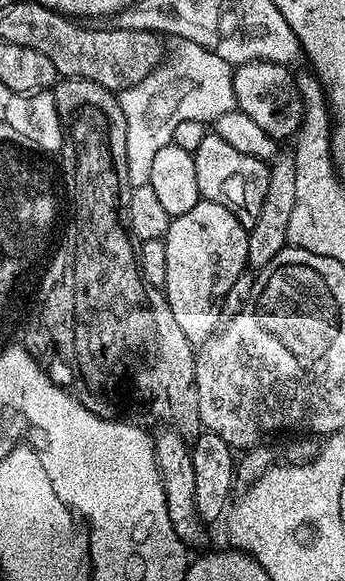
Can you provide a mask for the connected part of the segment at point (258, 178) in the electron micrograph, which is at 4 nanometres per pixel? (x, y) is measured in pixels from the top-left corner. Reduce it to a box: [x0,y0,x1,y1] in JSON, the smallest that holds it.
[192,131,268,227]

